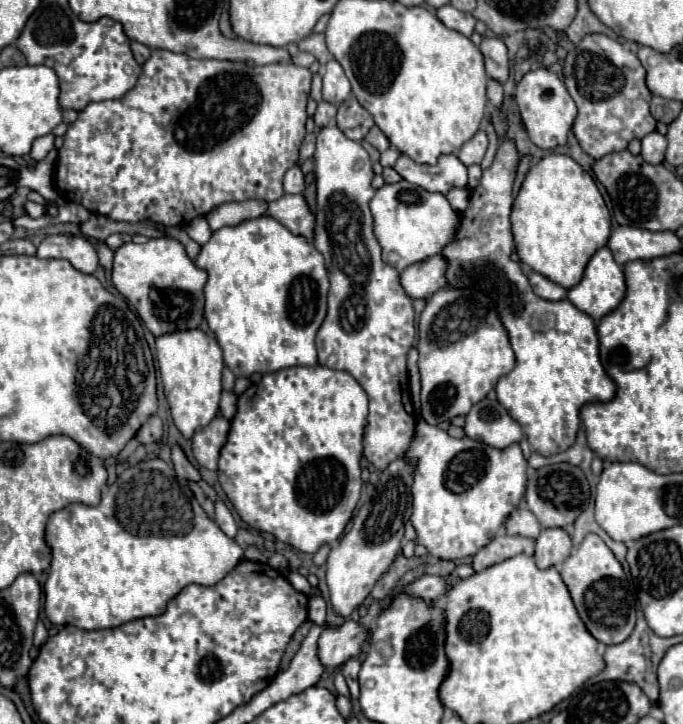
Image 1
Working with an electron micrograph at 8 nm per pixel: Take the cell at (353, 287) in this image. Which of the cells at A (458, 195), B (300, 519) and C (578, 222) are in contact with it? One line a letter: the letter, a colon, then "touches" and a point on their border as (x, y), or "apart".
A: apart
B: touches (366, 395)
C: apart

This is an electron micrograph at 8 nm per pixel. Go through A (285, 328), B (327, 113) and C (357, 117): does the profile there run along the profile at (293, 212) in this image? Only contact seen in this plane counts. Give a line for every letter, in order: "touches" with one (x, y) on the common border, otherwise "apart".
A: touches (288, 229)
B: apart
C: apart

